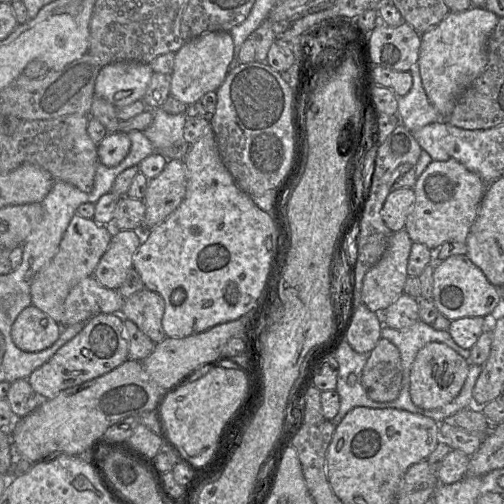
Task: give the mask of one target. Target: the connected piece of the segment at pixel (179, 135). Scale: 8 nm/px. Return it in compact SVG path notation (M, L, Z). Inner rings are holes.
M162 107L147 108L153 109L153 120L143 131L144 135L151 141L155 151L189 145L183 138L184 125L187 114L169 114Z

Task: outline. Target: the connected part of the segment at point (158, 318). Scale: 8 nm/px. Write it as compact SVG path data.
M144 288L125 298L120 315L133 321L155 344L166 338L162 326L165 302L161 295Z

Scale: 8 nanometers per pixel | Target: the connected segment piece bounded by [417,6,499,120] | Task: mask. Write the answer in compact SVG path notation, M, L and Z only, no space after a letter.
M486 8L450 11L437 25L421 34L418 65L425 93L442 119L447 119L460 95L484 71L488 62L488 39L499 17Z

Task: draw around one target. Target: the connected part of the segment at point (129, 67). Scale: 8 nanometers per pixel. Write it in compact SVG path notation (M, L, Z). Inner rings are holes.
M113 62L100 70L95 83L95 96L100 97L115 108L131 105L142 100L150 83L153 70L143 62Z

